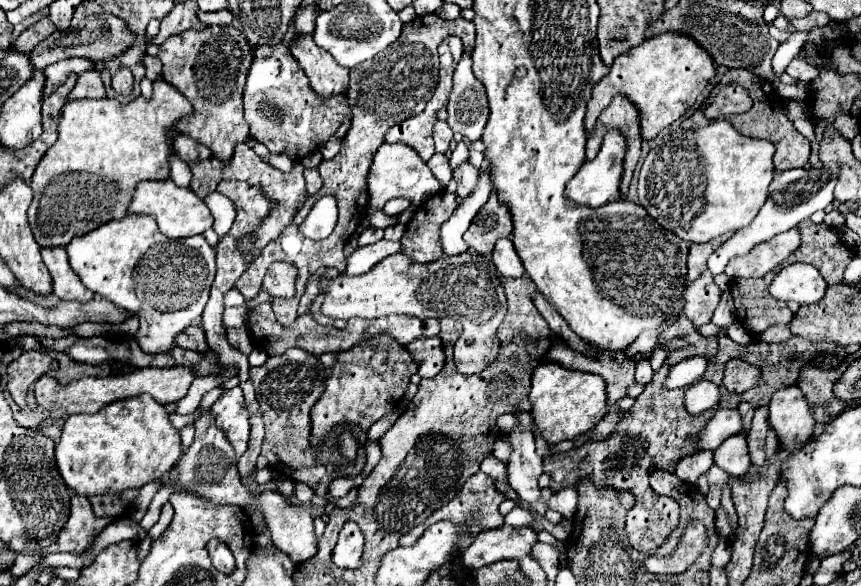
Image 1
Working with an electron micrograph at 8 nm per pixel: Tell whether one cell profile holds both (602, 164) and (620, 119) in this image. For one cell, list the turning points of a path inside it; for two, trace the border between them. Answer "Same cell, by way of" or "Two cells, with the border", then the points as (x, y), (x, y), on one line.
Two cells, with the border (585, 161), (594, 159), (598, 155), (604, 136), (611, 129), (616, 129), (627, 140), (627, 152), (624, 156), (623, 176), (620, 186)

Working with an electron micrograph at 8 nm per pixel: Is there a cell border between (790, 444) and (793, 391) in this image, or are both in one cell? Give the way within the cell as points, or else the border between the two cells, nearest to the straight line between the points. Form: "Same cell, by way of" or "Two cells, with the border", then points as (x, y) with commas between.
Same cell, by way of (789, 405)

